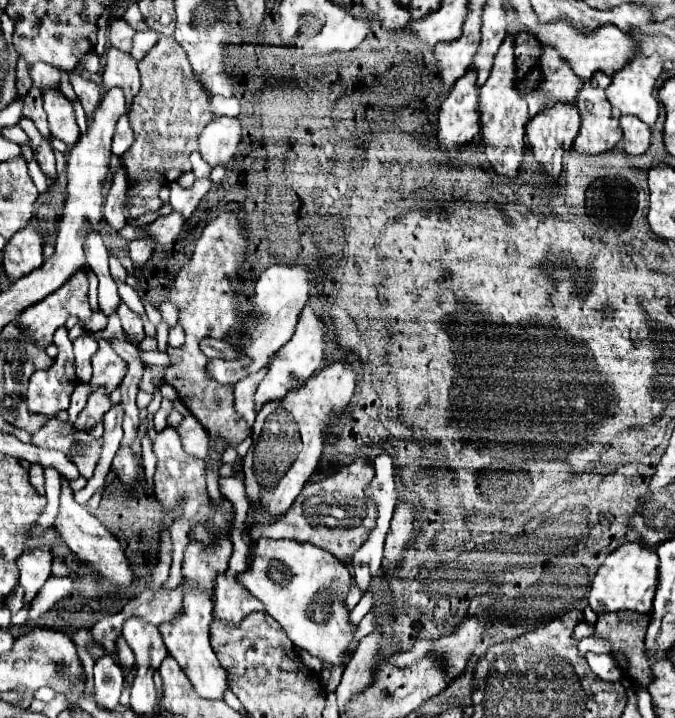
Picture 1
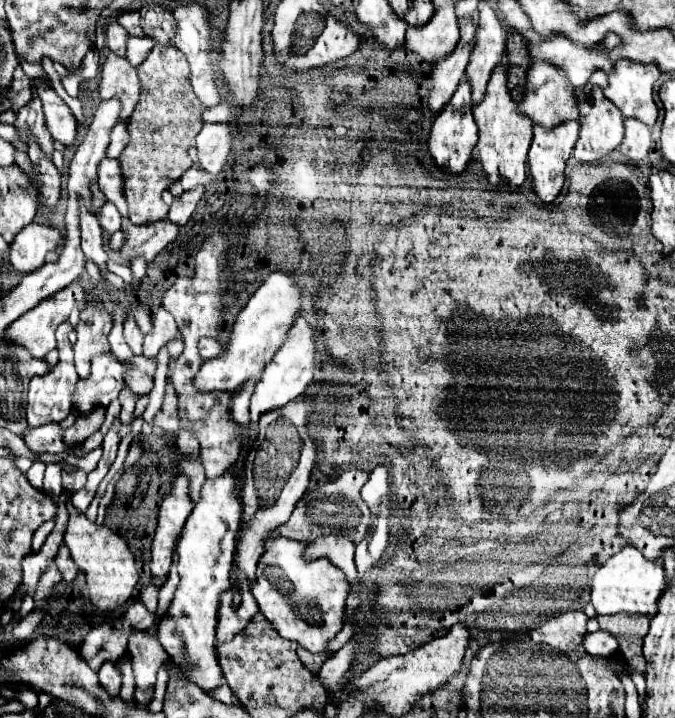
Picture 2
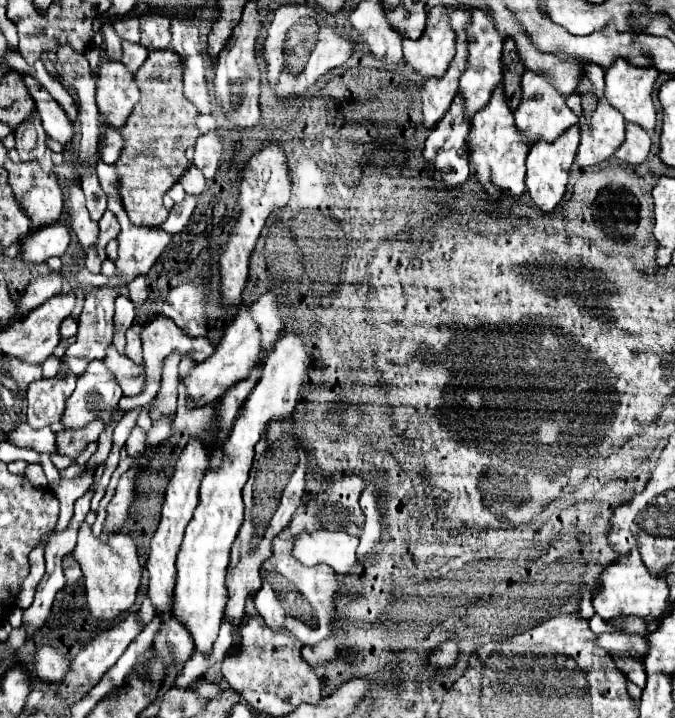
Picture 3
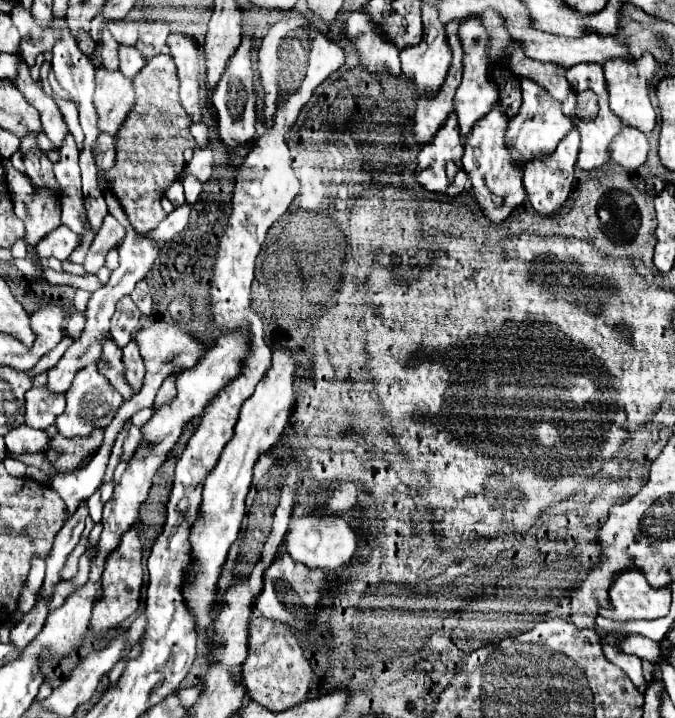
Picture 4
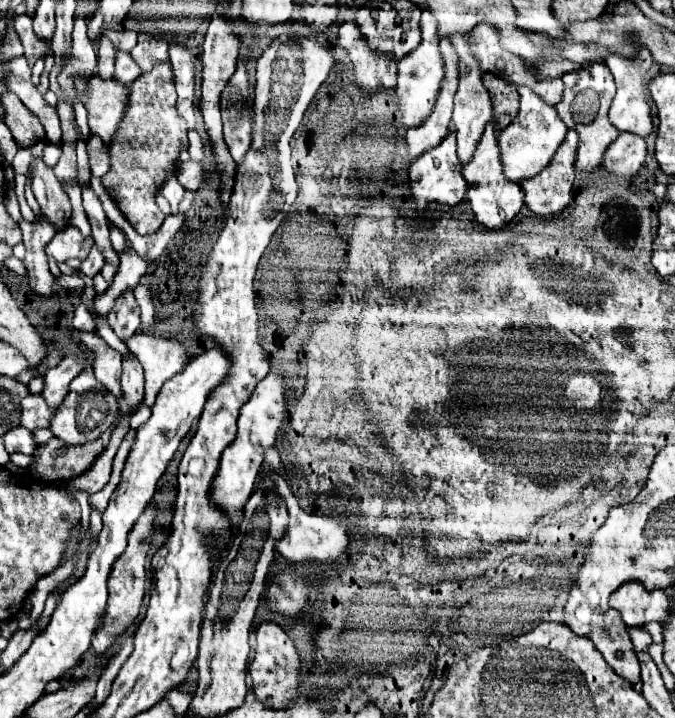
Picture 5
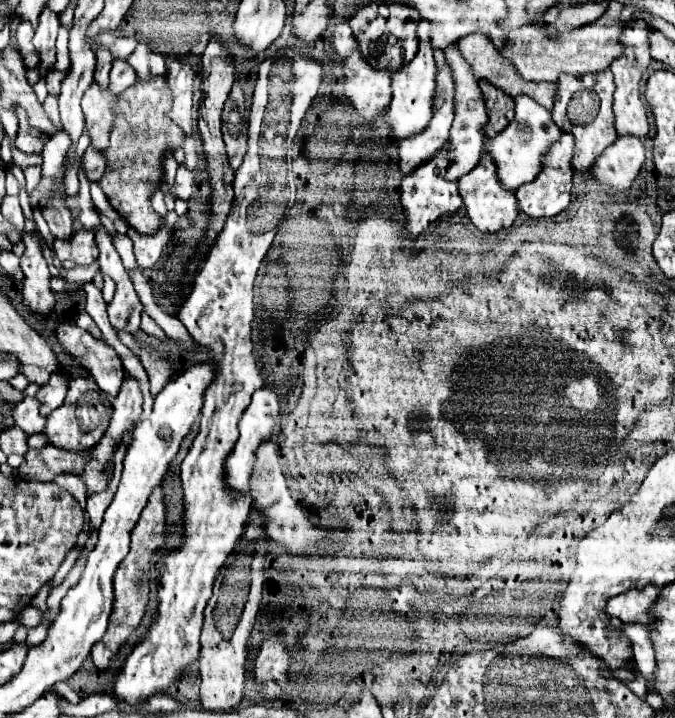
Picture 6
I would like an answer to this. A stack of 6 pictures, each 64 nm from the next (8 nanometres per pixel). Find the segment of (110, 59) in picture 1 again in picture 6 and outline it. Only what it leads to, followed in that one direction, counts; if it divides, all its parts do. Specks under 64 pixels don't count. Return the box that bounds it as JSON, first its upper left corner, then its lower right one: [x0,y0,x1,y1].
[82,82,118,150]

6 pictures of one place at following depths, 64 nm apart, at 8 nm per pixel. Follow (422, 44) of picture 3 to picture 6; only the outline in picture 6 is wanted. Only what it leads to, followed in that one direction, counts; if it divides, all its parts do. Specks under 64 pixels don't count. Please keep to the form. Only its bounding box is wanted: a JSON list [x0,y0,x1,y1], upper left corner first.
[386,46,438,138]

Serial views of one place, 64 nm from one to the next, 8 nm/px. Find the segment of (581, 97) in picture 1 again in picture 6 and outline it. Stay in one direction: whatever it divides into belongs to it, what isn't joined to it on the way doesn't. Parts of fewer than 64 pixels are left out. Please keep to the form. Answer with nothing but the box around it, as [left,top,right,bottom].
[552,70,618,172]

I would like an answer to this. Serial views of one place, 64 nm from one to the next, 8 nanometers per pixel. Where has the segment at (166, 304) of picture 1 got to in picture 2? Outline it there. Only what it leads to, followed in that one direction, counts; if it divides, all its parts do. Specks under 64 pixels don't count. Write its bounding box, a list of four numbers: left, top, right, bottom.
[144,306,180,356]

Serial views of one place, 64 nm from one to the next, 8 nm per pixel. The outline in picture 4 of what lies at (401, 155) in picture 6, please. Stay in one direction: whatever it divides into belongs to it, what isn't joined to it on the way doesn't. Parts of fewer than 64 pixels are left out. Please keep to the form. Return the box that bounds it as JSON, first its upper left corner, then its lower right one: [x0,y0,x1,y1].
[414,22,462,144]

